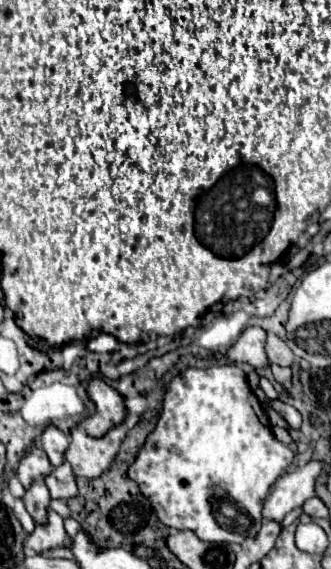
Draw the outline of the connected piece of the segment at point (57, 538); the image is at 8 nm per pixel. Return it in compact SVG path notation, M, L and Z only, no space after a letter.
M46 509L46 517L48 517L46 523L36 523L34 531L28 533L28 537L24 539L24 547L40 553L40 551L64 545L66 531L62 525L62 517L52 509Z

